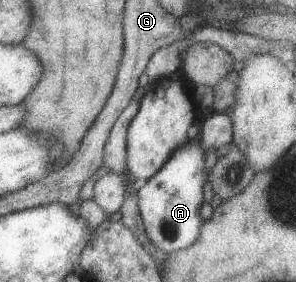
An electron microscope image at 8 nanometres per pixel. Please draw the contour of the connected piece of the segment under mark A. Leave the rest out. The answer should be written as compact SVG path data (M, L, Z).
M194 137L188 145L182 145L170 157L170 161L158 171L136 194L146 233L154 243L154 249L173 253L194 245L200 239L202 225L202 205L204 205L204 185L209 181L206 175L206 151L200 138Z

